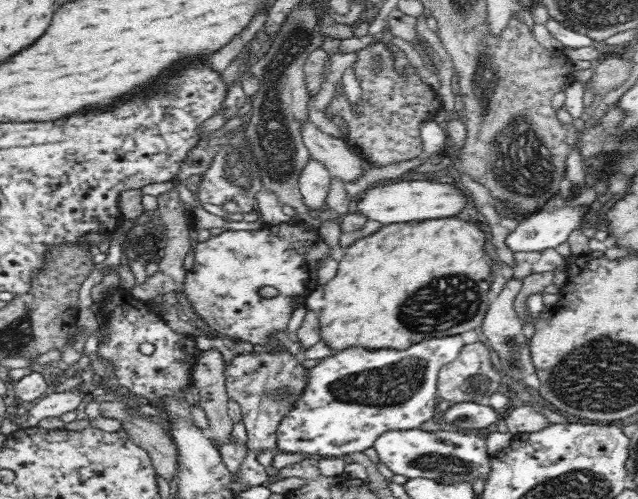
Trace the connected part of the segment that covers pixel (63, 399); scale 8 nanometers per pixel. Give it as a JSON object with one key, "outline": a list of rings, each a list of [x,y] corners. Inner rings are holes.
{"outline":[[[51,390],[47,395],[40,399],[40,403],[30,409],[28,422],[22,424],[22,428],[32,428],[38,425],[40,419],[46,417],[60,417],[65,413],[76,411],[84,404],[84,393],[78,390],[58,391]]]}

